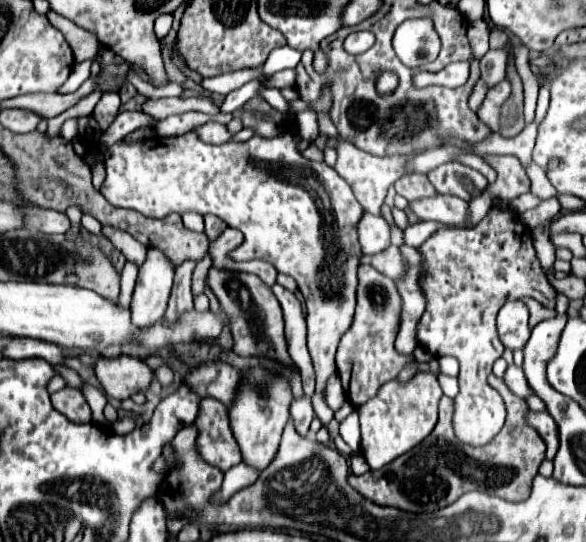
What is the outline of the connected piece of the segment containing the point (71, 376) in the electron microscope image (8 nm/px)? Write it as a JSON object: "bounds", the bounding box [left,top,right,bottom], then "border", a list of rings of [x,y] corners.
{"bounds":[56,365,82,389],"border":[[[56,365],[56,373],[62,375],[62,377],[66,377],[66,381],[68,381],[70,387],[74,387],[74,389],[80,389],[82,387],[82,379],[78,377],[76,371],[72,371],[72,369],[64,367],[64,365]]]}

